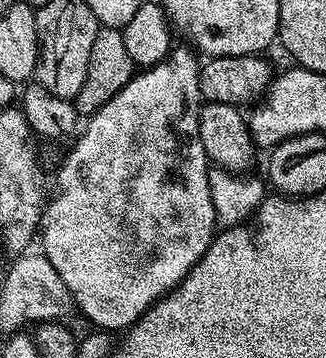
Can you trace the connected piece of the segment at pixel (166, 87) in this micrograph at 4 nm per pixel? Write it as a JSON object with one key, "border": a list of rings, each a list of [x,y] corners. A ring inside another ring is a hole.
{"border":[[[173,46],[167,57],[152,67],[133,74],[132,80],[110,97],[102,109],[98,109],[93,115],[87,116],[82,130],[75,136],[72,148],[56,175],[56,187],[51,192],[50,198],[44,208],[44,216],[40,219],[38,228],[38,243],[41,243],[42,254],[54,265],[58,277],[66,281],[66,287],[72,293],[75,306],[84,313],[92,322],[93,328],[109,333],[123,332],[129,327],[136,326],[136,322],[155,306],[160,299],[171,293],[186,276],[194,269],[194,265],[204,256],[206,249],[211,245],[218,231],[216,214],[214,213],[214,201],[210,197],[210,160],[206,149],[202,149],[202,137],[200,136],[200,68],[201,60],[197,52],[191,46]]]}

